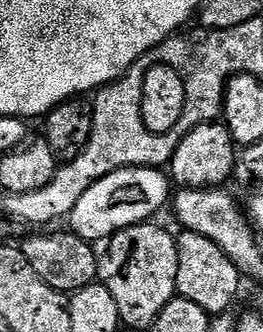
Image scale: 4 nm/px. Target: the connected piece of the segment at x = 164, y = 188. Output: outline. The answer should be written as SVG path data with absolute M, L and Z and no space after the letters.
M162 168L113 171L112 174L97 179L89 187L89 191L85 191L81 199L77 199L77 205L69 216L70 232L92 243L106 242L125 228L150 222L154 213L162 211L166 201L168 204L172 193L172 182Z

